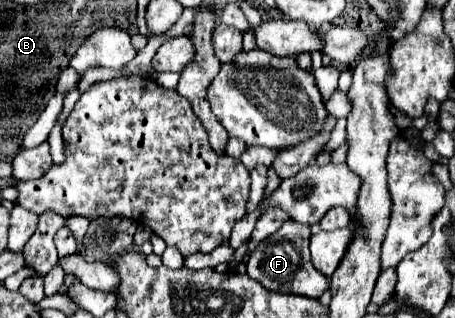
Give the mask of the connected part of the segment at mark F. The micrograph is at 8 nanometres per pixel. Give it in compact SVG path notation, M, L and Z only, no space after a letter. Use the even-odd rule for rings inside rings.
M285 222L279 232L275 232L271 238L267 238L249 256L247 274L271 292L297 294L297 296L307 296L307 298L321 298L321 294L329 290L331 282L325 274L315 270L315 266L309 258L309 238L311 238L311 232L309 232L307 226L303 226L299 222Z

